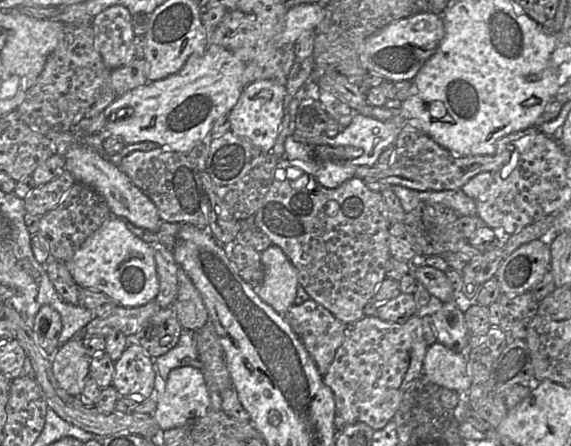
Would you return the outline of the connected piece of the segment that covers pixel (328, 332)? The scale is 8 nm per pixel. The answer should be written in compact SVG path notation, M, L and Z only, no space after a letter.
M311 298L300 305L293 304L283 316L313 358L319 373L324 376L343 341L346 325Z

